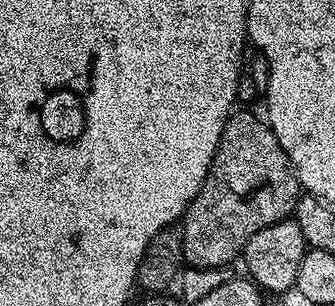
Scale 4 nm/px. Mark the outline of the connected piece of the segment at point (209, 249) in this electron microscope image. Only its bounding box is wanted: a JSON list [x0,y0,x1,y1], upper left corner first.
[180,109,299,267]

